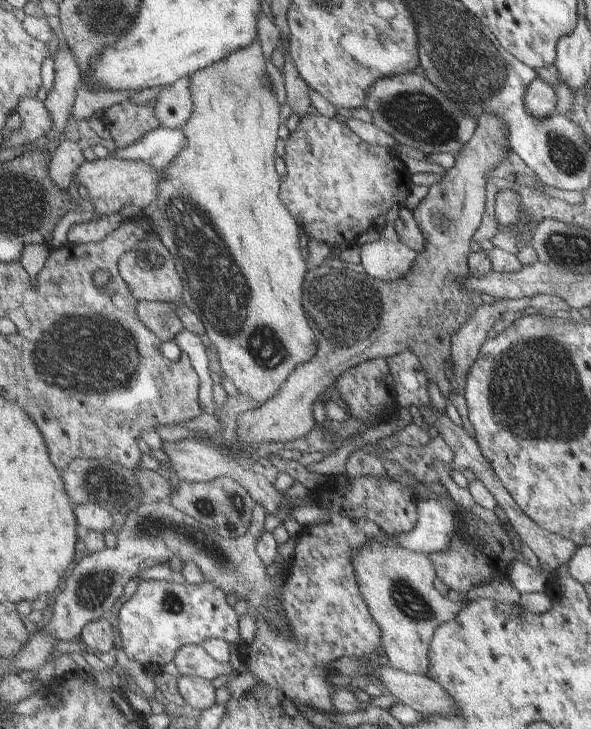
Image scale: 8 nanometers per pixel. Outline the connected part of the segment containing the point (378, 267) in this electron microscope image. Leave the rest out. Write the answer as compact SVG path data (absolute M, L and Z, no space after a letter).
M382 236L378 240L367 242L367 244L360 246L359 249L361 266L365 273L369 277L375 278L375 280L399 280L399 278L403 278L409 272L411 264L415 262L417 254L401 244L400 241L392 242Z

